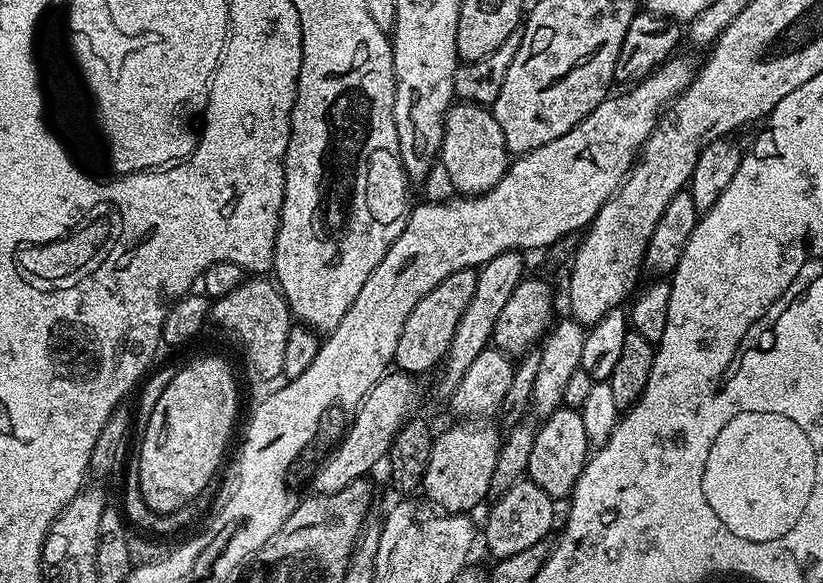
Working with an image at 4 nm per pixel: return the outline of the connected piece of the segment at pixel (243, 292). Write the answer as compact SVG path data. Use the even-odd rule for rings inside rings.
M245 278L230 294L211 301L210 316L228 332L236 332L244 347L248 364L264 380L283 377L282 362L286 355L286 334L292 329L294 317L288 311L284 294L271 279Z

